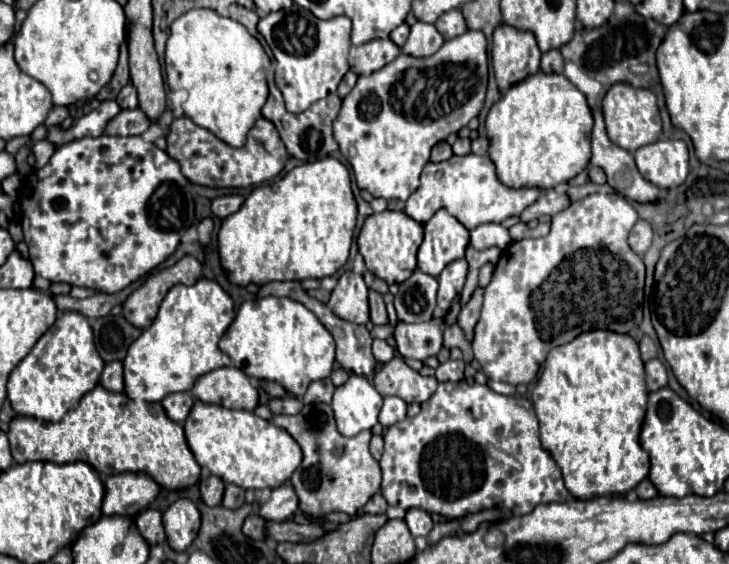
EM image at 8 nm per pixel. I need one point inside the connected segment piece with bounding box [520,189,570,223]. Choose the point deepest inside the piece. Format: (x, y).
(551, 202)

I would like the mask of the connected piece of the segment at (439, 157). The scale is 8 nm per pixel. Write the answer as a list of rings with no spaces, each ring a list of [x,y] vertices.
[[[442,141],[442,143],[438,143],[438,145],[434,145],[432,147],[432,155],[430,155],[430,161],[446,161],[446,159],[450,159],[452,157],[452,149],[450,149],[450,145],[446,143],[446,141]]]

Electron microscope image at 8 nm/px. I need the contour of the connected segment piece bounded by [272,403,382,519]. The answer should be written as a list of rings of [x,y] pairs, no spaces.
[[[304,405],[298,415],[276,415],[272,417],[272,423],[286,429],[304,453],[304,459],[292,473],[290,483],[298,495],[298,509],[310,519],[338,511],[354,515],[372,495],[380,491],[380,465],[368,449],[372,433],[366,431],[356,437],[342,437],[336,429],[330,405]]]

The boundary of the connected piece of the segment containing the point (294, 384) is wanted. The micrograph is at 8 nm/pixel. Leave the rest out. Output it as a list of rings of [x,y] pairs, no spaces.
[[[288,297],[244,301],[220,339],[220,351],[248,377],[276,381],[298,399],[312,381],[326,379],[334,367],[334,339],[312,311]]]

